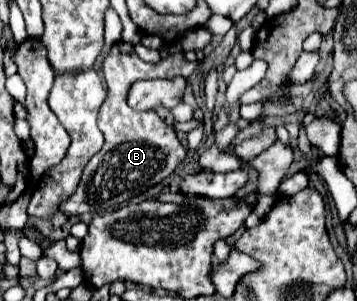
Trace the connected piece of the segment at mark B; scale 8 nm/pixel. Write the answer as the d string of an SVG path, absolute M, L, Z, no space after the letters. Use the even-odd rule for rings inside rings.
M116 43L104 59L104 77L108 83L108 97L98 113L98 127L104 133L104 147L90 159L84 169L82 181L76 193L60 205L60 211L68 217L84 215L84 213L102 213L112 211L128 203L132 197L144 193L146 189L164 181L186 157L186 149L176 137L174 127L166 125L158 115L150 115L148 111L134 111L128 107L126 97L128 89L134 81L152 79L172 79L172 77L190 77L198 63L190 63L178 55L170 55L158 63L142 61L130 43ZM90 175L90 177L88 177Z

